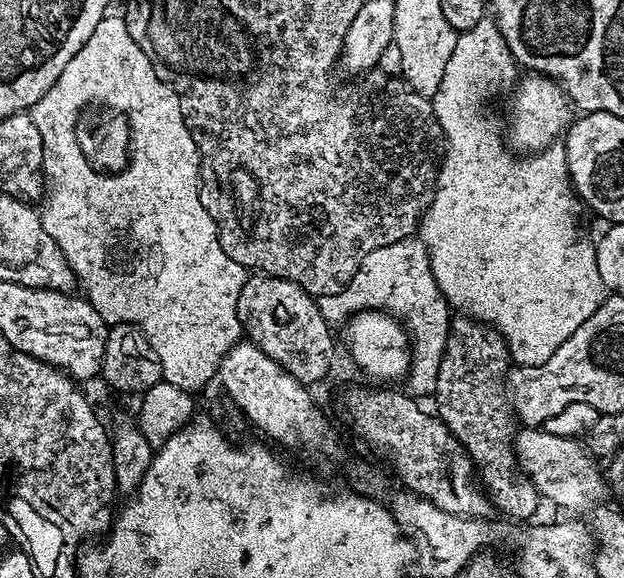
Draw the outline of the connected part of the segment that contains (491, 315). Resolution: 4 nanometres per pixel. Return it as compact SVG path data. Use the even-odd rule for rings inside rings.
M482 21L470 31L458 34L455 49L452 50L447 67L443 72L443 79L440 82L441 92L440 95L437 95L436 107L441 119L447 154L443 162L442 174L437 182L435 202L431 205L431 209L426 211L419 240L426 247L430 257L431 272L434 273L435 281L438 282L438 287L450 308L462 316L468 316L480 323L488 324L496 330L505 339L505 343L509 347L510 360L514 364L522 367L534 367L535 365L543 365L543 361L547 361L547 357L551 357L551 353L555 353L555 349L559 349L559 345L563 345L563 341L567 341L567 337L571 337L571 333L575 333L575 329L579 329L579 325L583 325L583 321L587 321L587 317L591 317L591 313L595 313L595 309L599 309L599 305L605 303L607 292L603 285L603 277L599 277L597 259L581 240L579 229L575 226L573 219L571 200L566 198L565 183L561 177L561 174L564 174L562 162L564 150L556 149L549 151L548 154L540 154L540 159L535 159L532 162L514 162L498 143L497 137L501 134L502 128L497 125L495 120L485 116L485 99L495 98L500 91L506 90L508 92L519 79L519 68L513 61L511 49L507 49L507 41L503 41L499 29L492 22L488 22Z

